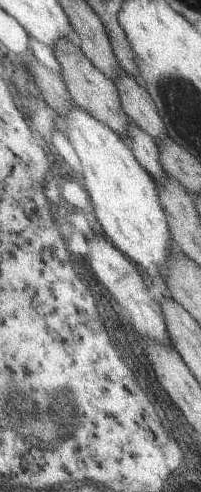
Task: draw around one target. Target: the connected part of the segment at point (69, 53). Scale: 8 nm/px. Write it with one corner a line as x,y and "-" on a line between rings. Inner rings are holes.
71,38
63,39
54,48
55,59
58,60
60,65
59,75
62,77
64,84
66,85
66,90
68,91
70,99
75,103
75,105
82,107
87,110
88,114
91,114
98,122
104,123
108,128
111,128
115,133
120,135
120,138
126,139
125,128
129,123
129,119
126,113
123,111
120,97
118,94
118,89
114,84
114,81
107,77
95,64
80,50
77,42

